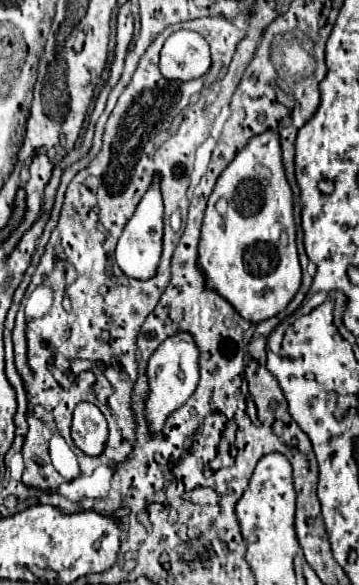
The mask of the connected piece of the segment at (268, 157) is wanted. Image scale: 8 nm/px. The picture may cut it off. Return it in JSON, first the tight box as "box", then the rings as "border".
{"box":[197,131,299,323],"border":[[[275,131],[255,135],[217,179],[203,217],[197,269],[205,277],[205,287],[215,289],[243,319],[253,323],[281,313],[299,291],[293,193],[285,179]]]}

